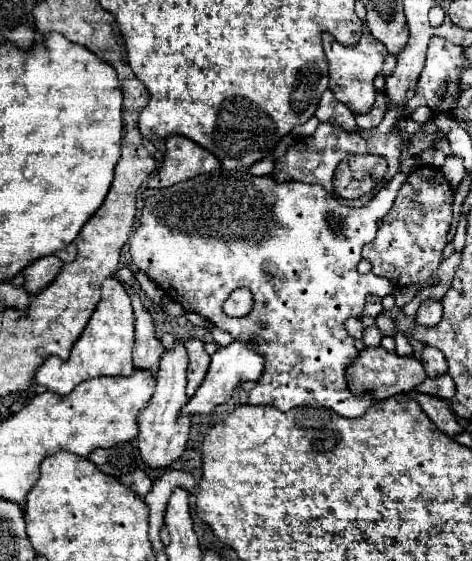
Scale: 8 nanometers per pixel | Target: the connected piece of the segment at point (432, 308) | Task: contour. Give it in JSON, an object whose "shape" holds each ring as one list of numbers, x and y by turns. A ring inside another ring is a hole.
{"shape":[[427,300,427,302,421,302,421,306,415,314,415,322,419,326,437,326,441,322,441,316,443,316,441,302]]}

